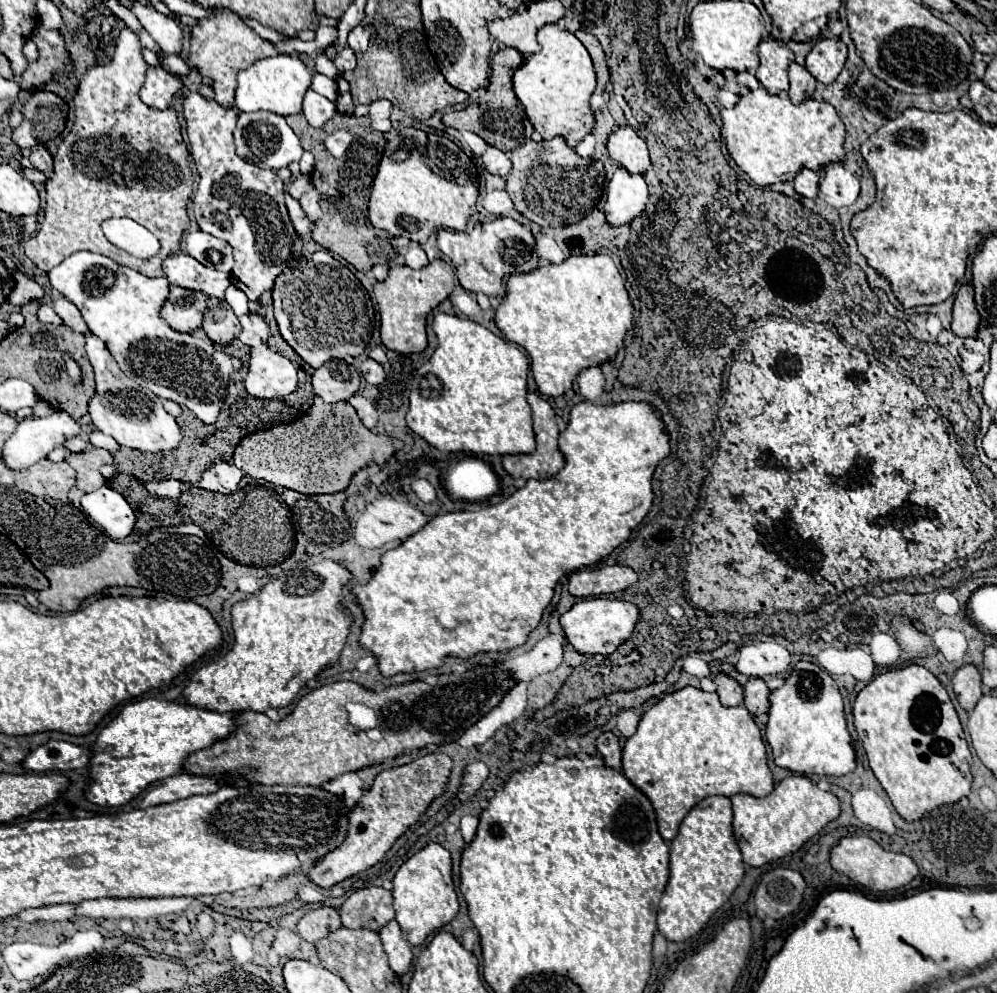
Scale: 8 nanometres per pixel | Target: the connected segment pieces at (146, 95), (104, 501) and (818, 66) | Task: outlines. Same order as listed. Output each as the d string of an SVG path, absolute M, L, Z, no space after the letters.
M162 63L156 67L148 67L144 85L140 87L140 99L152 109L170 109L172 103L182 95L184 83L178 75L168 71Z
M100 487L82 497L82 509L116 541L128 537L136 517L126 499L110 487Z
M840 37L820 39L814 43L812 51L806 57L806 69L824 85L834 83L840 71L844 69L848 57L848 47Z

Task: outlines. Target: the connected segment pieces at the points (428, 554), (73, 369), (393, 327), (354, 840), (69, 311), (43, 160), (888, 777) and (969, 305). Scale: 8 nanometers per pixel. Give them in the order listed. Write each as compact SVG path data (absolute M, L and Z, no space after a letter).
M582 401L572 407L568 427L560 433L560 451L566 457L566 465L554 477L530 479L522 489L518 489L508 499L500 501L498 505L488 505L478 511L458 511L458 513L436 515L424 529L410 535L400 547L386 551L382 555L382 565L380 565L378 573L374 573L374 577L368 581L368 585L354 585L352 591L356 595L356 601L364 607L364 615L366 615L366 623L362 625L360 643L376 655L380 673L384 677L392 677L396 673L412 673L412 671L426 671L426 669L440 667L444 663L444 657L448 657L448 655L468 659L482 651L508 651L512 647L522 645L528 639L528 633L538 627L544 609L552 601L558 579L574 569L594 565L600 559L608 557L622 541L626 541L630 537L632 529L636 529L642 523L642 519L646 517L646 513L650 511L652 501L654 501L654 491L652 491L654 471L656 471L658 463L670 455L672 449L670 449L670 435L668 435L666 423L664 423L658 407L654 407L646 401L622 401L616 405L594 405L590 401Z
M64 353L64 361L66 361L66 371L68 371L68 379L74 383L74 385L80 385L82 383L82 369L80 365L72 359L72 355Z
M434 259L420 271L406 265L396 265L388 271L386 281L374 285L374 295L380 313L380 341L386 349L412 355L422 353L426 341L426 315L440 305L454 289L454 267L450 261Z
M430 753L424 757L414 759L408 765L384 769L376 779L374 785L364 791L362 799L352 809L348 821L348 833L340 847L330 851L312 871L310 879L320 887L332 887L346 877L358 875L386 855L386 851L394 845L394 841L404 835L404 831L418 821L418 817L426 811L426 807L444 793L448 775L452 769L452 759L444 753Z
M58 299L56 303L54 303L54 309L56 309L56 313L64 319L64 323L68 325L68 327L72 327L74 331L78 331L78 333L90 333L90 329L86 327L86 323L84 323L84 319L82 319L82 315L80 315L80 309L74 305L74 303L70 303L68 299Z
M38 145L38 147L34 147L34 149L32 149L30 161L32 161L32 165L34 165L34 167L38 167L40 171L44 171L46 175L48 175L48 173L52 173L52 157L50 157L50 153L46 151L46 147L44 147L44 145Z
M906 665L902 669L890 669L870 681L854 701L854 725L868 753L874 775L906 821L918 821L926 811L944 803L956 803L970 793L972 753L964 729L950 695L926 667Z
M962 285L954 299L954 319L952 319L952 331L958 337L972 337L978 329L980 313L974 303L974 287Z

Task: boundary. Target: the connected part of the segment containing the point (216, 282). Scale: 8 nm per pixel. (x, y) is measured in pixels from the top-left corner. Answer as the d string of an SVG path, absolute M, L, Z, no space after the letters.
M186 253L168 255L162 261L162 269L164 269L170 285L184 287L190 291L202 291L208 297L222 299L224 291L230 285L228 273L218 273L214 269L208 269Z

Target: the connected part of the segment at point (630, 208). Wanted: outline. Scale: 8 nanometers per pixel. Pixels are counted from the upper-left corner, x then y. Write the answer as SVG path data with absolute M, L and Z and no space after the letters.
M624 167L614 171L608 185L608 199L604 205L606 221L610 225L626 225L642 213L648 201L646 181L640 173L628 173Z

